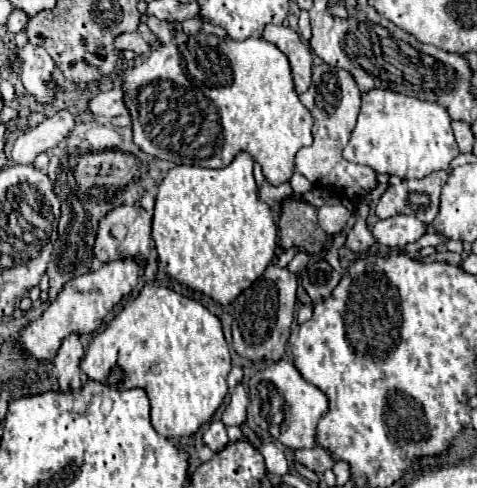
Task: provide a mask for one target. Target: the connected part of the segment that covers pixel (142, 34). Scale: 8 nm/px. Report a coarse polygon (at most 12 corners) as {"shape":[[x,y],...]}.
{"shape":[[142,22],[136,32],[114,40],[118,52],[142,56],[152,48],[152,30]]}

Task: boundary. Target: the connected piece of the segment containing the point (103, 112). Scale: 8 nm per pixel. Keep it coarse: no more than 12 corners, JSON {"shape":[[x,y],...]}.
{"shape":[[122,90],[100,92],[88,102],[94,116],[128,114]]}

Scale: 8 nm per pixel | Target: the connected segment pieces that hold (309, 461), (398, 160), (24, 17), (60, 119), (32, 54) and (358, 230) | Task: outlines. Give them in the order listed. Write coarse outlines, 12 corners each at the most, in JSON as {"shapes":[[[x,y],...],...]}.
{"shapes":[[[322,446],[294,450],[294,456],[314,472],[336,464]],[[362,94],[342,150],[380,174],[424,178],[460,154],[438,102]],[[14,10],[6,22],[8,32],[20,32],[28,14]],[[66,110],[22,132],[10,150],[16,164],[40,152],[68,136],[74,118]],[[42,46],[18,50],[20,78],[38,102],[52,100],[54,60]],[[358,216],[346,246],[364,252],[374,244],[372,232]]]}

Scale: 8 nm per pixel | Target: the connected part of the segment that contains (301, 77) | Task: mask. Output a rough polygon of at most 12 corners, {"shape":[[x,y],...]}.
{"shape":[[266,26],[262,38],[292,64],[298,94],[310,86],[312,52],[290,26]]}

